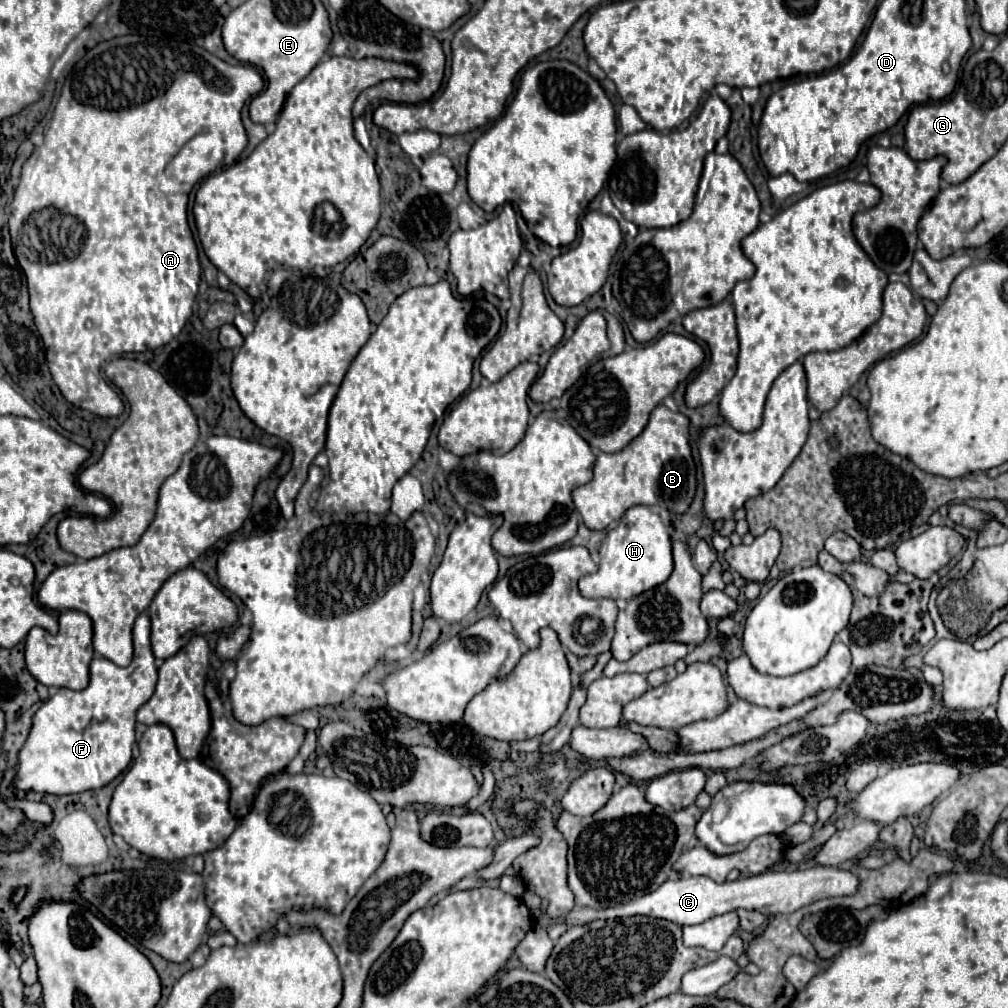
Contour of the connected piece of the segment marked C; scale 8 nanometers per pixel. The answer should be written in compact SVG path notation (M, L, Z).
M807 867L801 871L767 871L759 875L749 875L745 879L715 883L709 877L679 877L677 881L665 881L657 891L643 895L641 899L631 899L621 907L607 907L607 909L591 909L591 907L573 907L567 915L559 917L559 923L565 925L585 925L595 919L615 919L615 917L633 917L645 915L655 919L665 919L677 925L697 925L707 921L709 917L723 915L735 909L751 909L759 911L765 917L779 915L779 913L793 913L813 901L839 897L839 895L853 895L857 891L857 877L851 871L837 869L837 867Z

